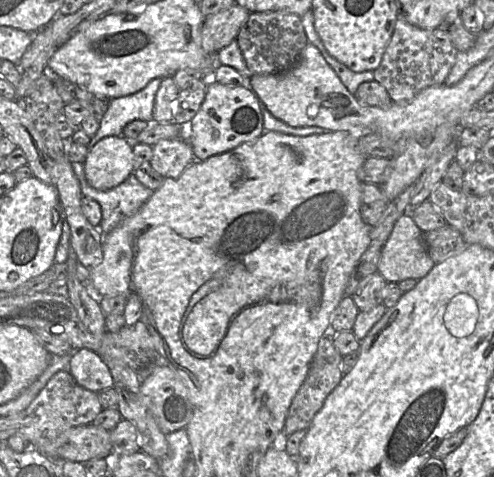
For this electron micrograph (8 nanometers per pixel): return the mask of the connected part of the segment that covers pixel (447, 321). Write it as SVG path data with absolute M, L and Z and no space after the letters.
M457 294L449 301L443 321L452 336L462 338L474 331L478 315L476 301L468 294Z

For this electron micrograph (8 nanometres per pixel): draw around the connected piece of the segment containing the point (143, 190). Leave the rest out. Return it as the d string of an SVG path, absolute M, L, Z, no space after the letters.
M72 162L72 168L83 196L97 201L101 206L102 219L98 229L102 235L107 235L125 219L133 216L154 193L142 185L134 173L112 189L97 190L88 184L83 163Z

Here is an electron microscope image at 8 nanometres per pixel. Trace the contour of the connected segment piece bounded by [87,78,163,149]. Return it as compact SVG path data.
M154 78L134 94L110 99L108 110L99 122L99 129L87 144L89 149L107 136L122 135L124 127L134 120L151 121L156 93L162 79Z

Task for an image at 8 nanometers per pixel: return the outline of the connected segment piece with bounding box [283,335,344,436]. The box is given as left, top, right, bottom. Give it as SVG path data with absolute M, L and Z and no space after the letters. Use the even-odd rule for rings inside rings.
M332 335L321 338L318 349L310 364L307 377L289 407L283 427L283 434L285 436L289 436L298 430L308 429L313 418L322 408L327 396L336 388L343 377L342 360L343 356L335 348Z

